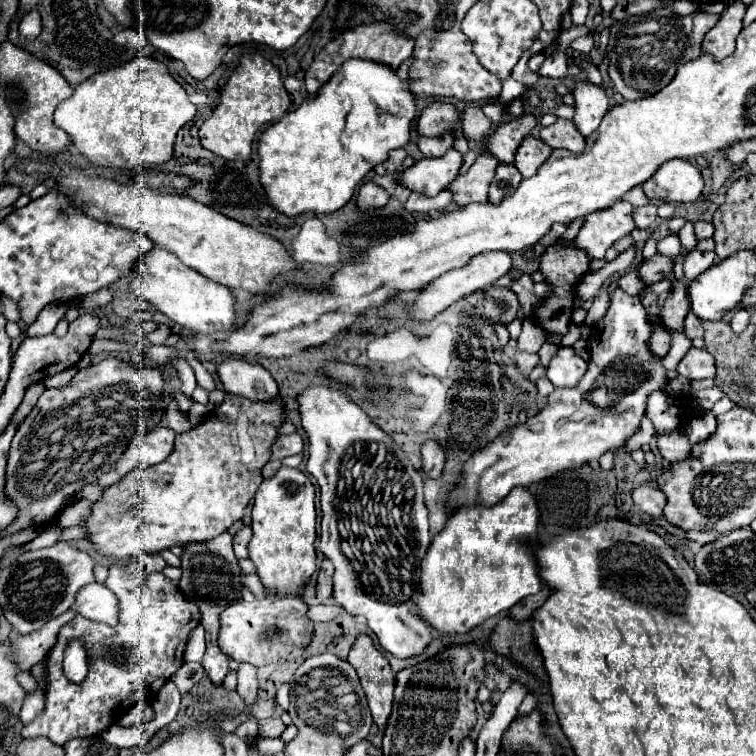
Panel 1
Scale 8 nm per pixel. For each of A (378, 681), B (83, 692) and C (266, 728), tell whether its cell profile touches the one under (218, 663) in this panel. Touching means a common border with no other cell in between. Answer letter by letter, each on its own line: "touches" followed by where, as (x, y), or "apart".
A: apart
B: touches (181, 593)
C: apart

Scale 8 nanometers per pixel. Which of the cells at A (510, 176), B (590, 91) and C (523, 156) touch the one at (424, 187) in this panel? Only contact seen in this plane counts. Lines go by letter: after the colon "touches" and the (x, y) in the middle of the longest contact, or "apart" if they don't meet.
A: apart
B: apart
C: apart

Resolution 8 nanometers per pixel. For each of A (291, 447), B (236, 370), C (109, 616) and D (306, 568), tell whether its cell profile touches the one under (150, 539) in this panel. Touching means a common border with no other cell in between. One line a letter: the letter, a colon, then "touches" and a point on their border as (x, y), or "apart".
A: touches (272, 446)
B: touches (251, 399)
C: apart
D: touches (256, 488)

